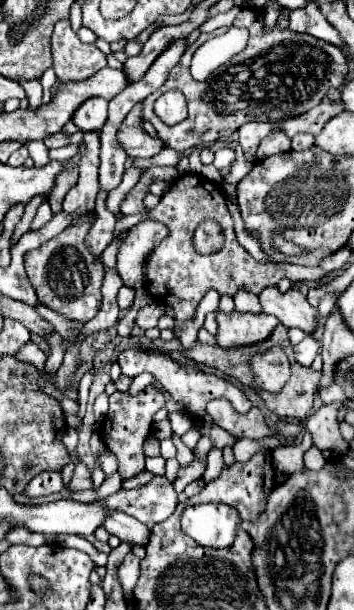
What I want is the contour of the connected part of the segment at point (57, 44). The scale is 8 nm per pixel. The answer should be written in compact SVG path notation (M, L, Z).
M60 20L54 26L54 34L50 38L53 69L60 82L78 82L94 76L98 70L106 66L106 56L94 46L94 44L84 44L76 32L70 26L70 20Z

